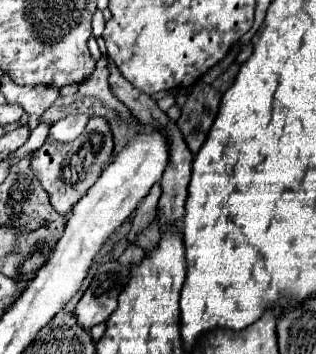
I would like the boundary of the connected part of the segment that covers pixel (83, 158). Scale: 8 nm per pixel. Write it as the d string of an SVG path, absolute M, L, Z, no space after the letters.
M93 116L89 120L89 124L85 126L83 134L75 142L59 144L59 142L45 140L45 144L39 150L35 150L31 168L33 168L35 176L39 178L41 186L45 188L45 192L49 194L53 208L61 216L67 216L67 212L73 208L73 204L89 190L89 186L93 186L93 182L101 176L101 170L111 162L111 152L113 152L111 130L109 130L105 118Z

